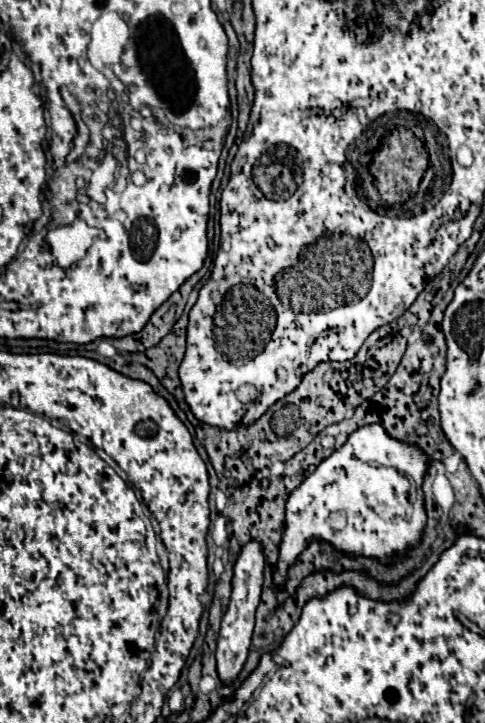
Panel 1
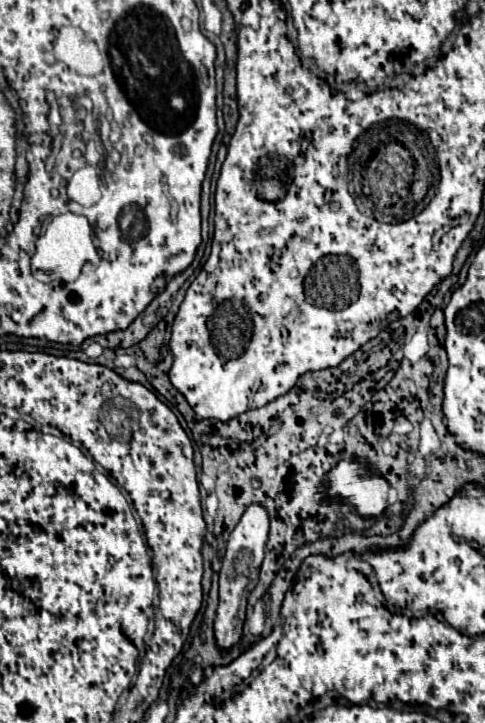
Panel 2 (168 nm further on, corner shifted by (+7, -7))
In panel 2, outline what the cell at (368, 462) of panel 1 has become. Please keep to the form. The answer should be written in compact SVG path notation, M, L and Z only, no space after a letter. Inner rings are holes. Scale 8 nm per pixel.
M341 460L325 476L325 484L329 498L345 498L357 508L363 518L381 514L389 504L389 484L381 476L369 472L365 466L359 466L353 460Z

